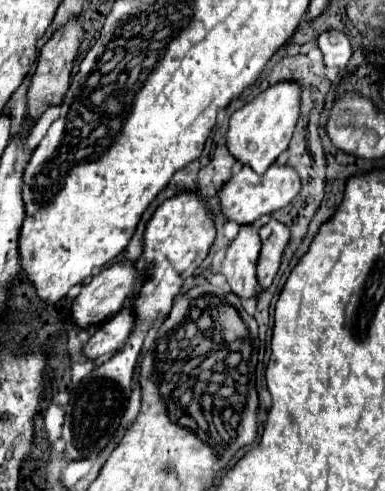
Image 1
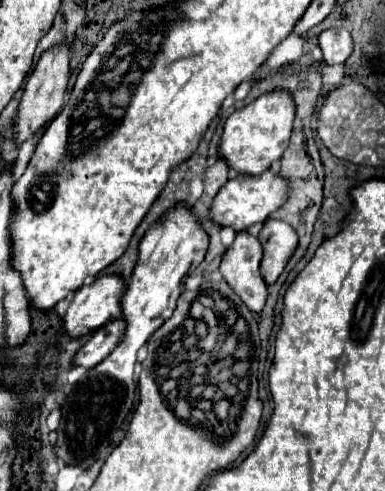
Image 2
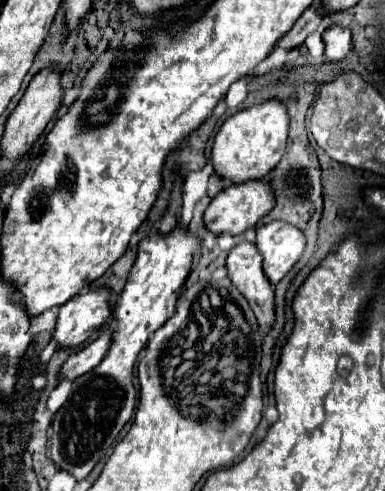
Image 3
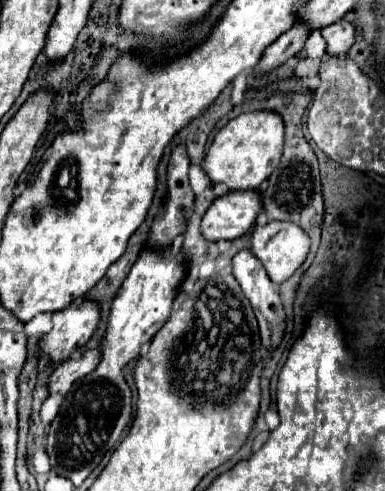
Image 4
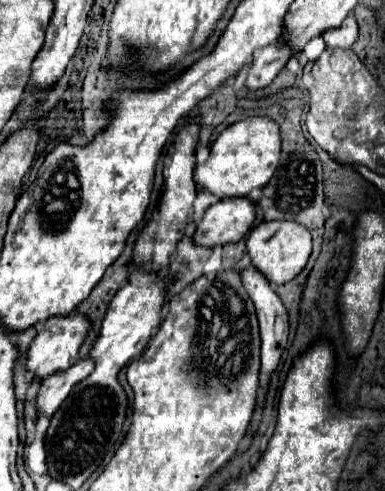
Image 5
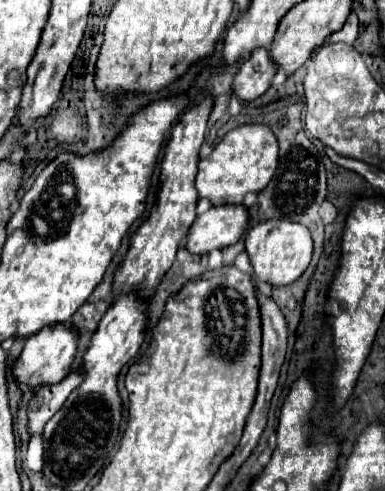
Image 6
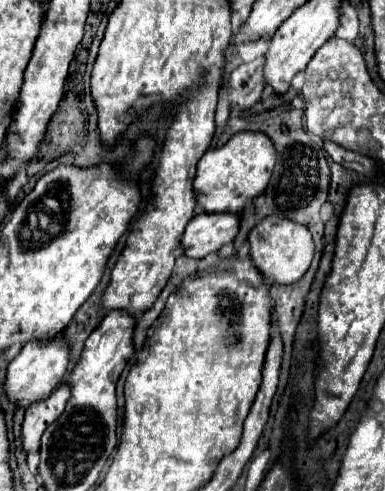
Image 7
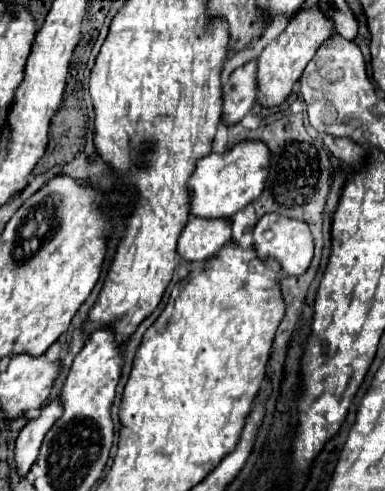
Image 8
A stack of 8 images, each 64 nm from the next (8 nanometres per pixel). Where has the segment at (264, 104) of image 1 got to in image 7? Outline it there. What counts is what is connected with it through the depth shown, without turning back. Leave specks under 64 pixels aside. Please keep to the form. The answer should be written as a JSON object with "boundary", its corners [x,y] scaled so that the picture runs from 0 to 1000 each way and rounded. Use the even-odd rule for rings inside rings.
{"boundary":[[[618,269],[618,273],[608,273],[582,297],[540,305],[519,322],[514,350],[504,363],[504,391],[509,391],[514,415],[525,415],[535,432],[582,432],[582,428],[587,432],[623,432],[644,403],[665,403],[675,391],[686,391],[686,383],[696,379],[696,367],[706,358],[712,330],[717,330],[717,301],[712,301],[706,285],[696,285],[696,277],[686,277],[686,269]]]}

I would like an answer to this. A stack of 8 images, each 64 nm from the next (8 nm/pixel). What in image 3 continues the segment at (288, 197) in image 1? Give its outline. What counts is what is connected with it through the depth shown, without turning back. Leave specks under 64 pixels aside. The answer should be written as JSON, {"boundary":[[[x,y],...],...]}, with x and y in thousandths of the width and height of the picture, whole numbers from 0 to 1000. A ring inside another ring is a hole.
{"boundary":[[[639,367],[634,375],[597,375],[592,383],[582,383],[535,424],[530,452],[561,477],[597,473],[618,481],[639,464],[665,460],[701,428],[706,428],[706,375],[686,367]]]}

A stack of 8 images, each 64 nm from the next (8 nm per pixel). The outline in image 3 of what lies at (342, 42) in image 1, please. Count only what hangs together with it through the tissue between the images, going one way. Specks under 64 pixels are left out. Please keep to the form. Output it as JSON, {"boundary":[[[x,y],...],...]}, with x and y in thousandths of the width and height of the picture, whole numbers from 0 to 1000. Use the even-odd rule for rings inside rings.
{"boundary":[[[857,53],[842,61],[836,69],[836,81],[842,81],[842,114],[857,122],[857,126],[878,126],[878,122],[894,122],[899,110],[914,102],[914,69],[904,57],[888,57],[888,53]]]}

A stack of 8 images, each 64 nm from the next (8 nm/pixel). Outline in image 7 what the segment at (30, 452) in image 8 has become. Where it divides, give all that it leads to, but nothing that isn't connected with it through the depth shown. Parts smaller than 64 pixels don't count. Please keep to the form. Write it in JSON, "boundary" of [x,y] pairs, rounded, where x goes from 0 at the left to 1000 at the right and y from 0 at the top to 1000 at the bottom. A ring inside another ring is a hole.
{"boundary":[[[166,778],[125,811],[78,823],[68,831],[68,851],[57,868],[57,908],[68,921],[104,912],[109,880],[161,843],[171,819],[177,819],[177,782]]]}

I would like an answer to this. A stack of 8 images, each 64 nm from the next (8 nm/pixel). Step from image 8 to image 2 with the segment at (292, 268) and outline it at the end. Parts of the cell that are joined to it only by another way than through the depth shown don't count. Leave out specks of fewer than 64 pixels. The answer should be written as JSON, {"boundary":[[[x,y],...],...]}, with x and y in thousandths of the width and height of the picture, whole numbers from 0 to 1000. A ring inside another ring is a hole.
{"boundary":[[[696,444],[670,477],[670,489],[681,493],[686,521],[675,534],[675,558],[686,562],[686,574],[706,582],[727,554],[738,550],[743,534],[753,530],[758,513],[769,509],[769,473],[758,460],[738,456],[732,448]]]}

